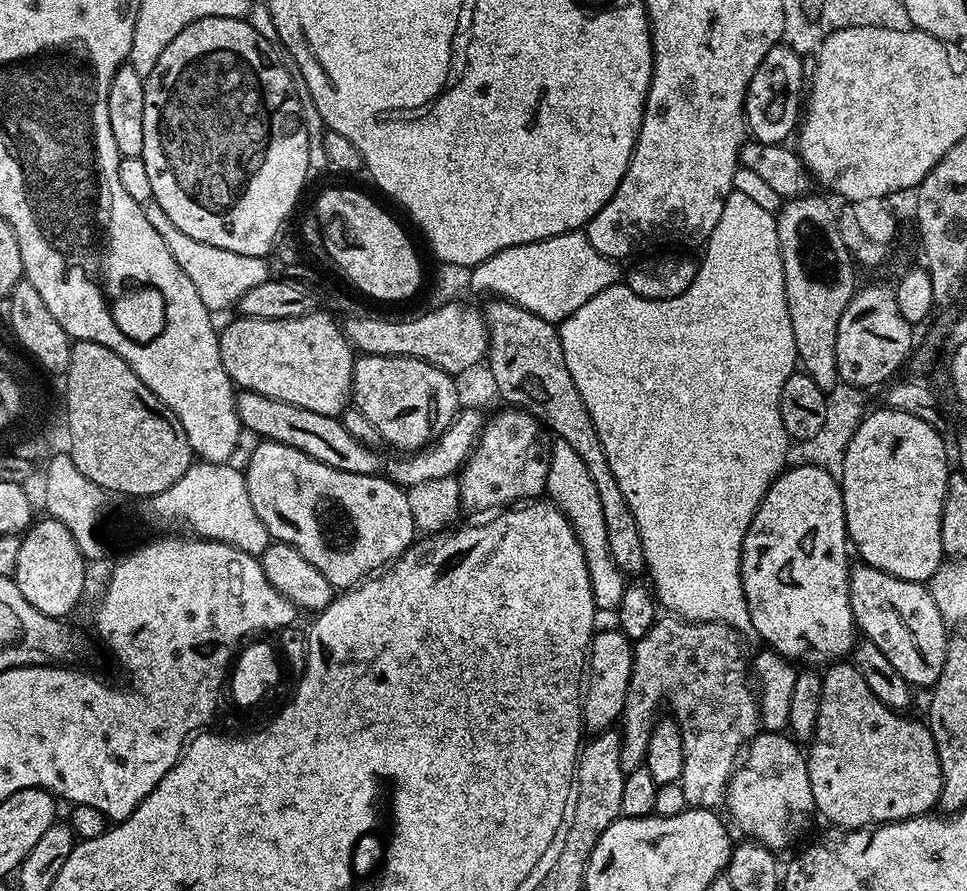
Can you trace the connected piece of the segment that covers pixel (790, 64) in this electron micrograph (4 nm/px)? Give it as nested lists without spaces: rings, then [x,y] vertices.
[[[781,42],[762,58],[762,66],[754,70],[754,78],[750,78],[746,98],[744,99],[744,121],[747,124],[747,135],[763,144],[784,144],[787,136],[797,131],[798,121],[802,116],[802,97],[806,92],[806,68],[802,56]]]

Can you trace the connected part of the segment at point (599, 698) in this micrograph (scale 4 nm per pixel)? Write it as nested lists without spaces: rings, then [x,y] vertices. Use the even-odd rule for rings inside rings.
[[[611,627],[605,632],[597,631],[588,647],[586,683],[582,688],[582,724],[592,734],[609,731],[624,715],[626,690],[630,686],[634,644],[619,627]]]

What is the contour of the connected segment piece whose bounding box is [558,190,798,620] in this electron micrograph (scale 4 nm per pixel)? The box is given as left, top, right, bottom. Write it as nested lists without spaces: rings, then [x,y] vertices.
[[[733,190],[725,200],[718,226],[714,226],[711,236],[703,245],[704,257],[699,257],[694,274],[694,282],[682,294],[665,300],[642,298],[630,290],[627,283],[610,285],[579,306],[558,324],[562,354],[566,358],[566,370],[586,402],[586,410],[598,430],[598,438],[606,450],[610,470],[618,478],[618,487],[638,522],[638,534],[642,534],[642,550],[646,554],[646,572],[652,575],[651,587],[661,609],[681,620],[691,620],[694,616],[704,616],[704,576],[708,576],[708,564],[738,564],[736,548],[742,550],[746,530],[762,502],[773,480],[785,471],[788,460],[790,437],[782,426],[780,399],[782,386],[798,368],[798,357],[794,346],[794,326],[790,326],[790,310],[786,306],[786,286],[782,250],[778,242],[776,216],[768,208],[763,208],[748,192]]]

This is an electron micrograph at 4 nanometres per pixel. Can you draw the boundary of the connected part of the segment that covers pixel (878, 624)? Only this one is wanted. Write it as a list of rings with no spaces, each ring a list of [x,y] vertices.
[[[856,562],[848,573],[848,589],[852,617],[863,637],[882,650],[906,683],[931,689],[942,674],[950,639],[949,625],[938,610],[938,602],[934,602],[931,587],[919,580],[899,580],[886,570]]]

